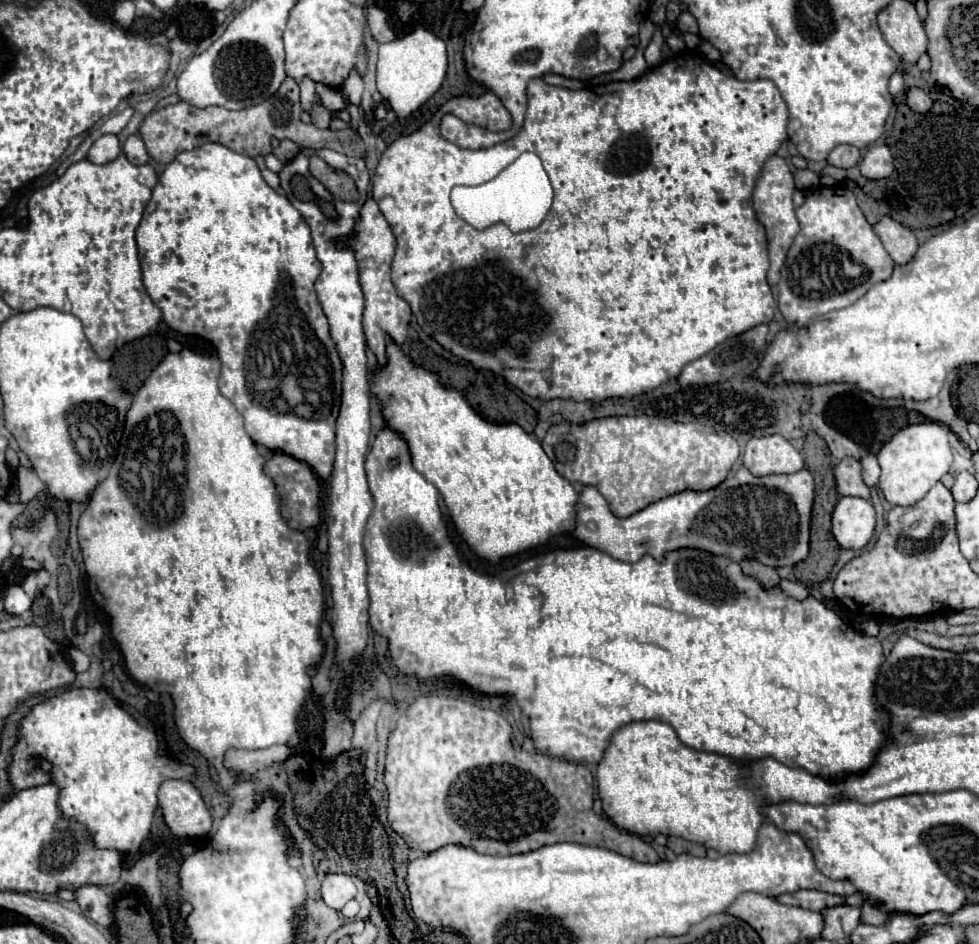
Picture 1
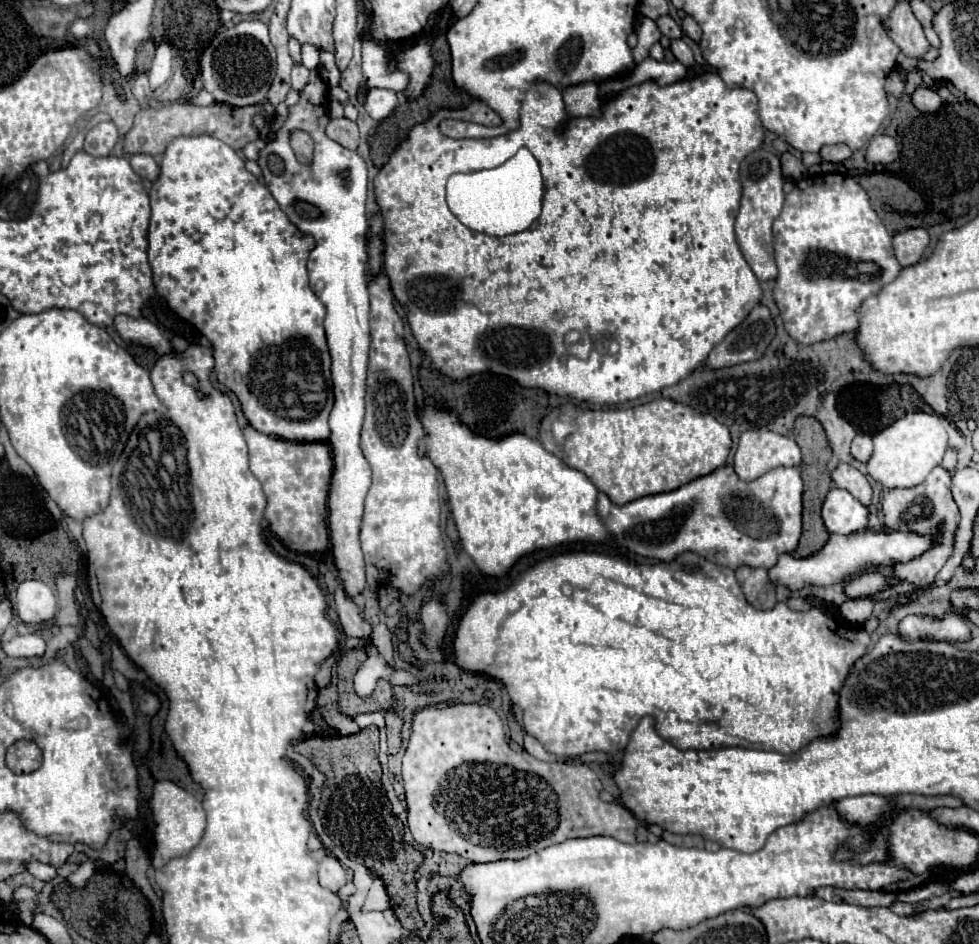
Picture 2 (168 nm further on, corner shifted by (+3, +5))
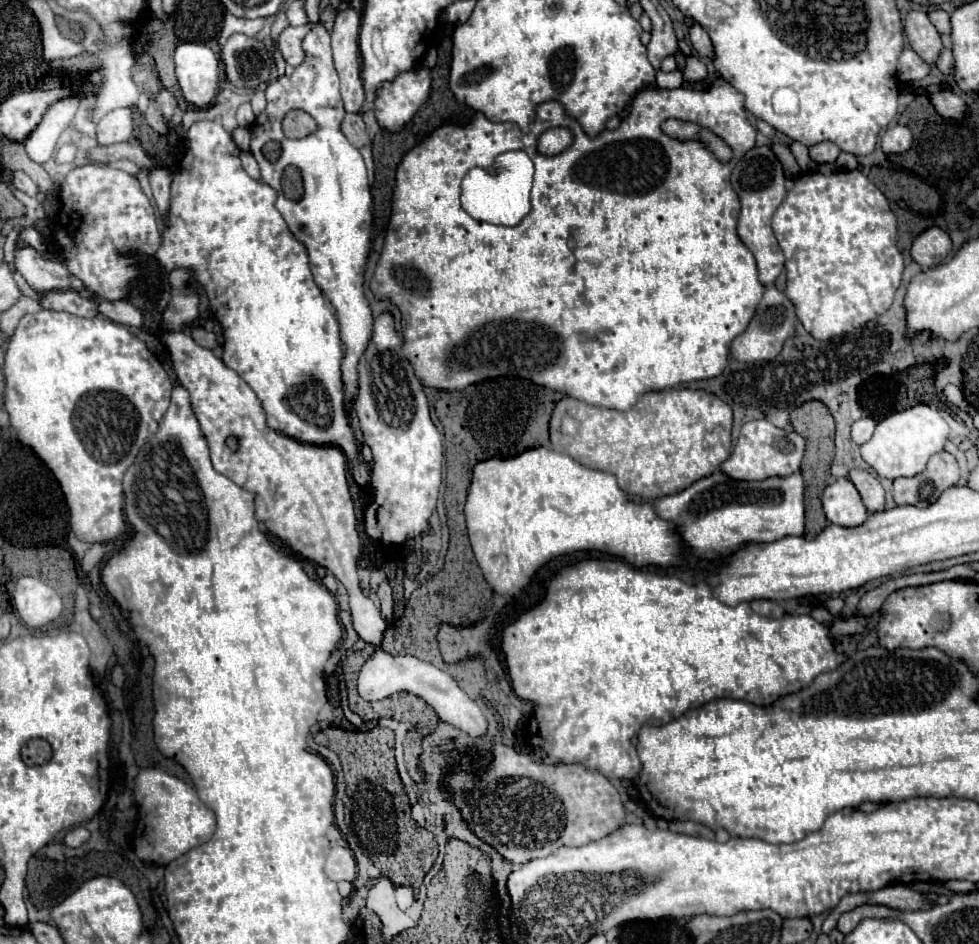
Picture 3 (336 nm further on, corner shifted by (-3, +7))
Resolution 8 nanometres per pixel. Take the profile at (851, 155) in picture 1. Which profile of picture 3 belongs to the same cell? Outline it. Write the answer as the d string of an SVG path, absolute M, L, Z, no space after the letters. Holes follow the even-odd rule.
M822 141L810 149L810 157L816 163L834 163L838 159L838 155L840 155L840 147L830 141Z

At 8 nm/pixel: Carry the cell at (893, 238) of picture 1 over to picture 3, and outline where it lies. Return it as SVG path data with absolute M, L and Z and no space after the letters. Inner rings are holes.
M930 227L914 239L910 247L910 255L912 259L916 259L918 265L932 267L932 265L940 265L946 259L950 247L952 247L950 237L940 227Z

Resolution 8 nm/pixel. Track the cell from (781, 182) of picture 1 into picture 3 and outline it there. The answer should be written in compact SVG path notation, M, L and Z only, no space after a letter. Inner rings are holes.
M754 147L750 149L734 167L732 171L732 187L742 201L742 211L738 217L738 237L742 243L752 251L758 263L758 277L764 287L770 287L780 271L784 269L784 255L782 249L772 233L772 215L780 207L786 197L784 187L784 171L778 157L772 153L770 147Z

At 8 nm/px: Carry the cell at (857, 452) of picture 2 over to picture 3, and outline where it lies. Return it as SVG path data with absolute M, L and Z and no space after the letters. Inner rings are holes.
M870 417L858 419L858 421L852 425L852 441L858 443L858 445L864 445L864 441L870 441L870 439L872 439L874 427L876 427L874 419L870 419Z

